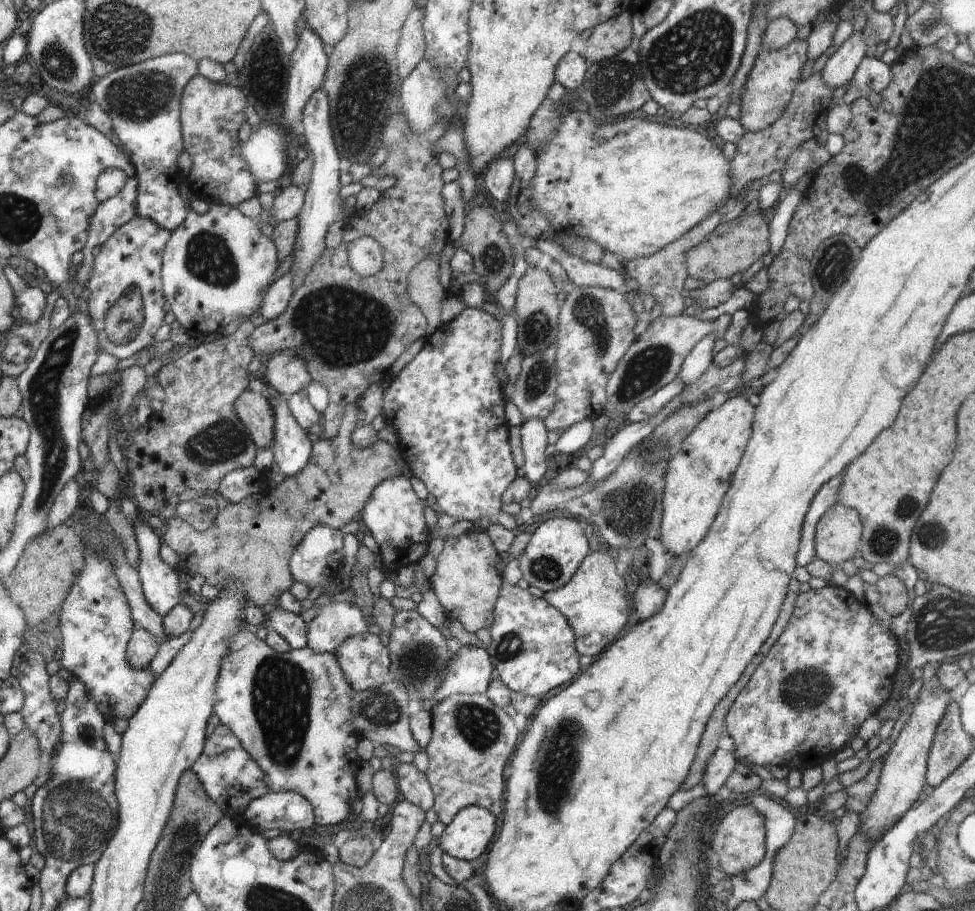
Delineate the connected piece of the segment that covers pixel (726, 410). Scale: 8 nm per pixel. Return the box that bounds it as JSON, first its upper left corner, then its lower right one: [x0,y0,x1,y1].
[659,396,755,558]

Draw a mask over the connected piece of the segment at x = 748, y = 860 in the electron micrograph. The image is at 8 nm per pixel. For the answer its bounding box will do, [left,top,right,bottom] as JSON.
[711,806,764,877]

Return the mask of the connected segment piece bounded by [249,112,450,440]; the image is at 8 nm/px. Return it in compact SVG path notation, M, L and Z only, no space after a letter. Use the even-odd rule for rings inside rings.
M403 113L390 115L383 127L382 144L388 145L388 158L382 164L381 175L394 175L394 186L383 190L382 196L366 209L357 209L345 219L344 242L335 249L326 247L320 260L310 269L301 284L296 285L286 310L274 320L255 327L249 341L256 357L284 349L295 352L304 362L312 379L326 387L329 394L327 409L321 414L318 426L322 438L333 439L339 433L339 424L345 406L357 402L362 393L374 383L388 379L390 367L413 342L426 337L427 320L421 308L410 302L407 295L409 272L428 255L438 255L448 243L449 222L446 216L441 178L442 167L432 152L433 144L441 139L450 121L438 123L425 135L412 135L404 128ZM369 236L383 250L383 267L371 277L359 277L349 265L347 244L357 238Z

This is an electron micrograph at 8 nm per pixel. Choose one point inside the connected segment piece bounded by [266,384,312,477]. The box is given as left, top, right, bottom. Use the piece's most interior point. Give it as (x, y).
(292, 448)

